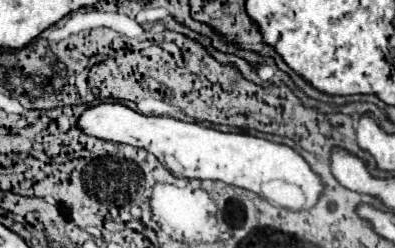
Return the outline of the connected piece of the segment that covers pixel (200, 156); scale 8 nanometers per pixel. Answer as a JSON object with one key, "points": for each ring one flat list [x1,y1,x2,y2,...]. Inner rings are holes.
{"points":[[105,102,83,110,77,126,85,134,101,140,145,148,155,154,173,176,221,180,225,184,251,190,277,208,309,210,319,202,325,190,321,176,311,170,299,152,253,134,219,132,195,122,189,124,167,116,145,116,121,102]]}

